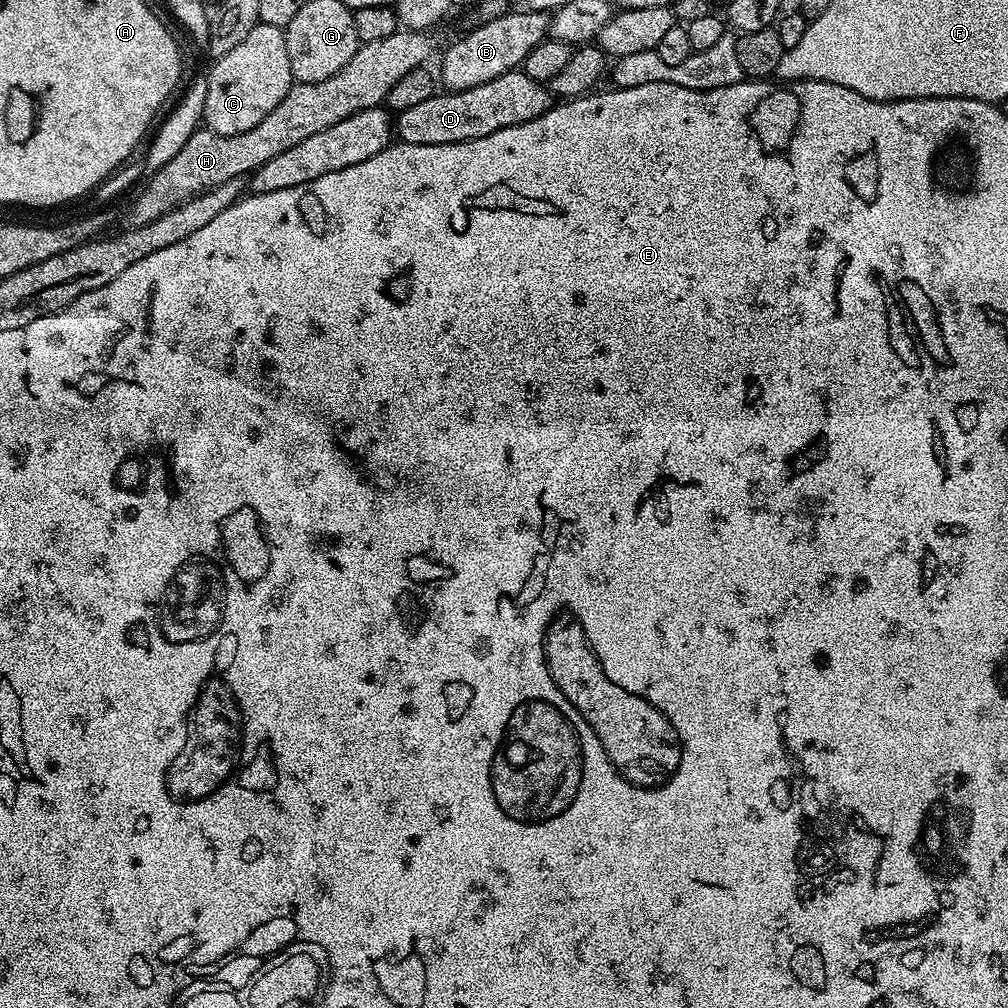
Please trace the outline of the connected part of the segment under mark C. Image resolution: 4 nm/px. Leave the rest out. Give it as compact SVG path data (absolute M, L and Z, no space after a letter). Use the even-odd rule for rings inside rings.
M256 24L230 54L222 54L211 61L212 69L206 72L208 85L206 86L206 106L204 107L203 123L211 132L217 132L223 136L233 136L234 134L246 134L246 130L254 130L282 98L292 88L294 83L292 71L290 70L290 54L286 54L286 38L284 29L269 24Z

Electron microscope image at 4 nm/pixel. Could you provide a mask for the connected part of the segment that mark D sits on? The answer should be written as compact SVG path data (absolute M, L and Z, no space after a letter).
M513 70L470 90L437 91L435 96L426 98L426 102L419 106L399 112L394 120L394 132L402 144L442 146L466 142L474 138L486 138L486 134L494 134L494 130L506 130L522 122L530 122L548 111L553 103L554 97L545 85L534 82L534 78L530 78L523 70Z

